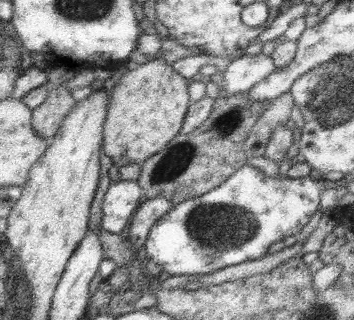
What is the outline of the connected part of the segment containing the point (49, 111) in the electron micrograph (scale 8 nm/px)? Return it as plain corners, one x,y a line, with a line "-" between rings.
64,82
51,86
44,102
31,109
32,131
44,140
54,137
62,124
63,116
67,115
76,103
69,91
63,86

